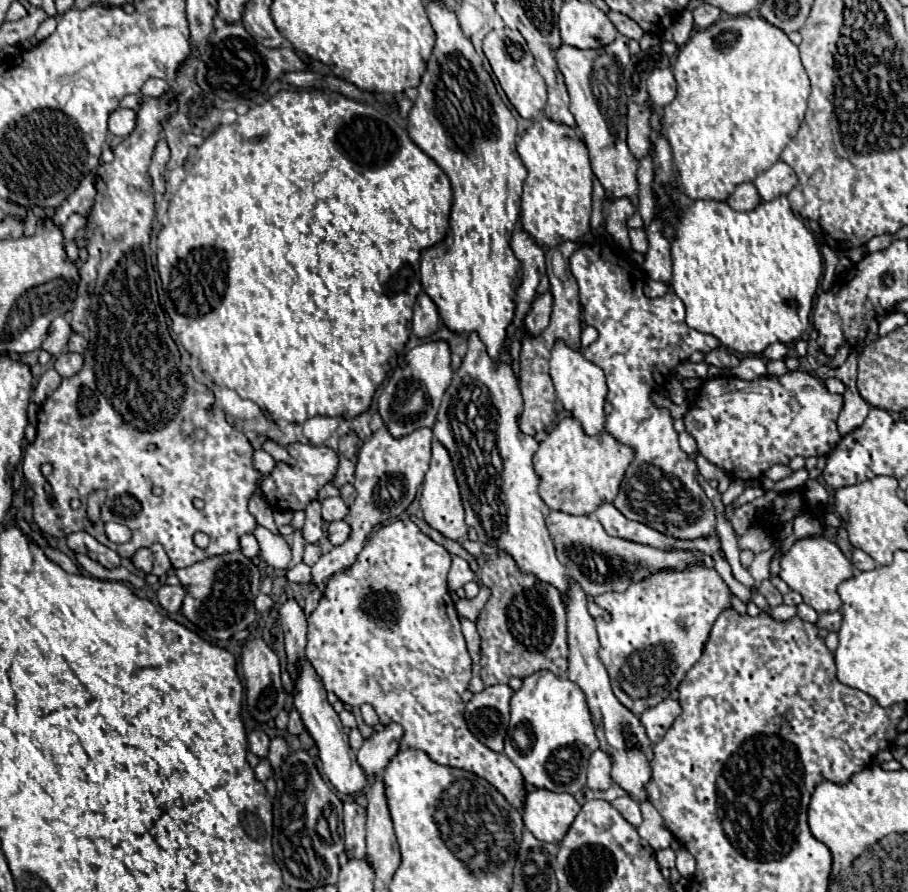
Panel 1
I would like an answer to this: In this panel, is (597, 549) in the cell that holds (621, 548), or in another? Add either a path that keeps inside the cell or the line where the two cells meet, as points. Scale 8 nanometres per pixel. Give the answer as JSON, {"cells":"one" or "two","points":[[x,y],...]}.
{"cells":"one","points":[[609,547]]}

